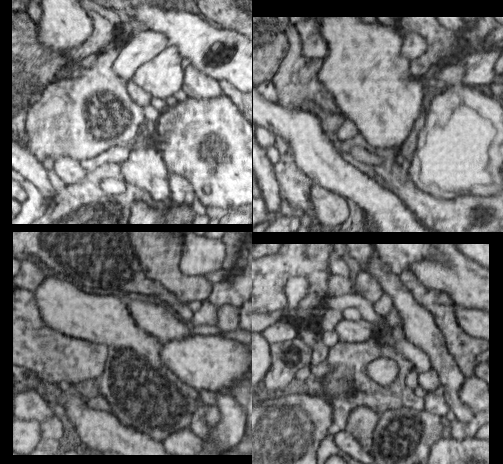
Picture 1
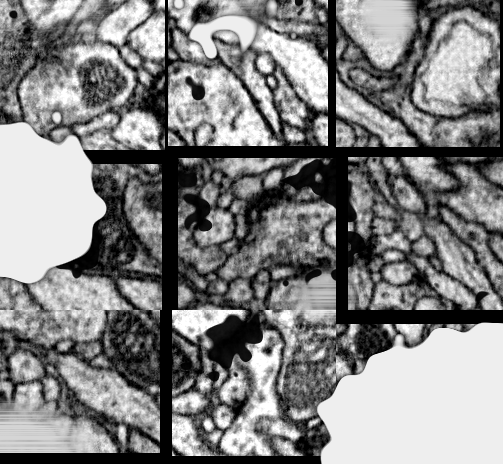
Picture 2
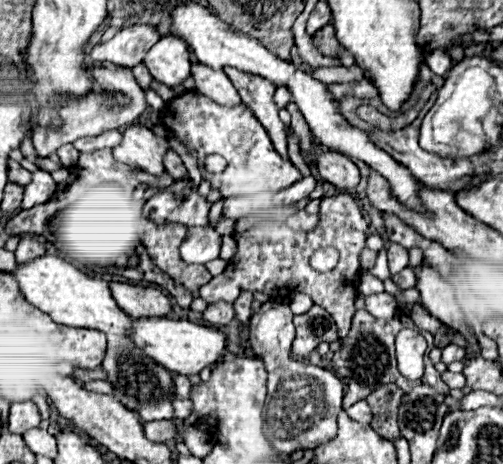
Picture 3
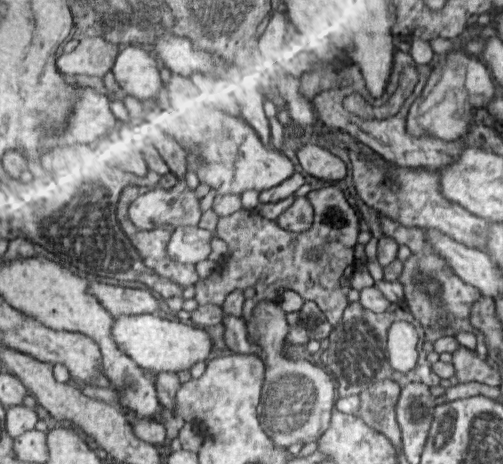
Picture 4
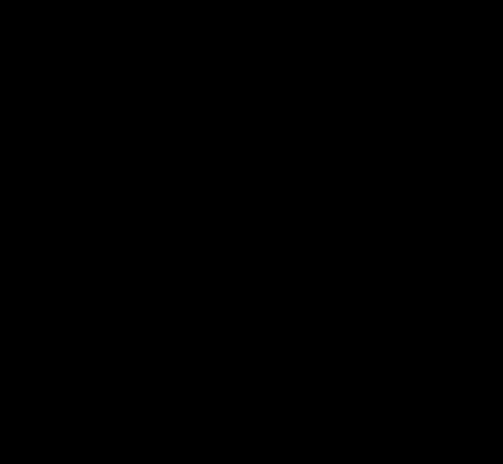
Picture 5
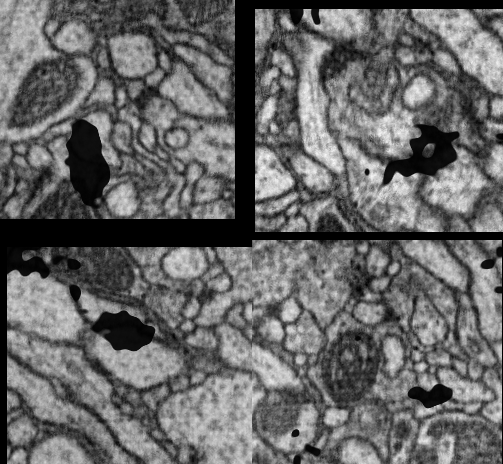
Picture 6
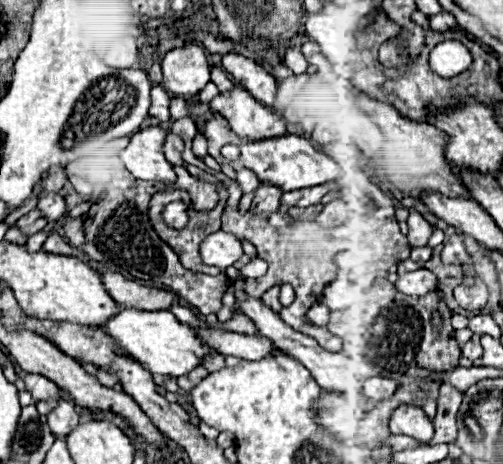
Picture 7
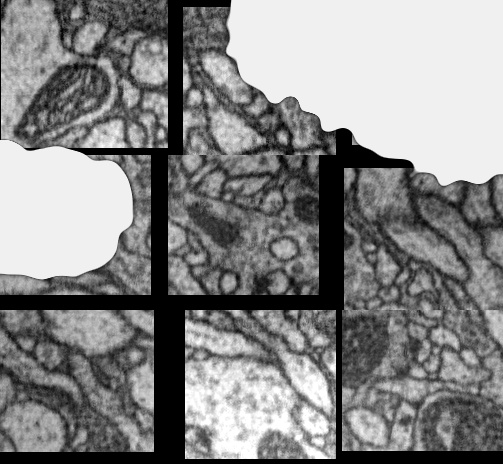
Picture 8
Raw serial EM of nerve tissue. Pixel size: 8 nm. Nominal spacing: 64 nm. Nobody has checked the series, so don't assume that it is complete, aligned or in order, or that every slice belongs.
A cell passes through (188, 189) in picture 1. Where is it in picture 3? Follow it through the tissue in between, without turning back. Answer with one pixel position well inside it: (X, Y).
(174, 165)

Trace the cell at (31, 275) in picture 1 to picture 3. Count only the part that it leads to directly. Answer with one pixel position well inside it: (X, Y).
(29, 248)

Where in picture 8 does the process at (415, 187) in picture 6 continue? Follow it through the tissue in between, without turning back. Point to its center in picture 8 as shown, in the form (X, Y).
(383, 188)

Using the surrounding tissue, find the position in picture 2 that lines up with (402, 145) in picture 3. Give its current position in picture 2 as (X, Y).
(395, 102)

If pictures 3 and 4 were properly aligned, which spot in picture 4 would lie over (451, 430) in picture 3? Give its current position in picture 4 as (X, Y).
(447, 421)

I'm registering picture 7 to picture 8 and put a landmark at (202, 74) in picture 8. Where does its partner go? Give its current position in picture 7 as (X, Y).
(221, 68)

